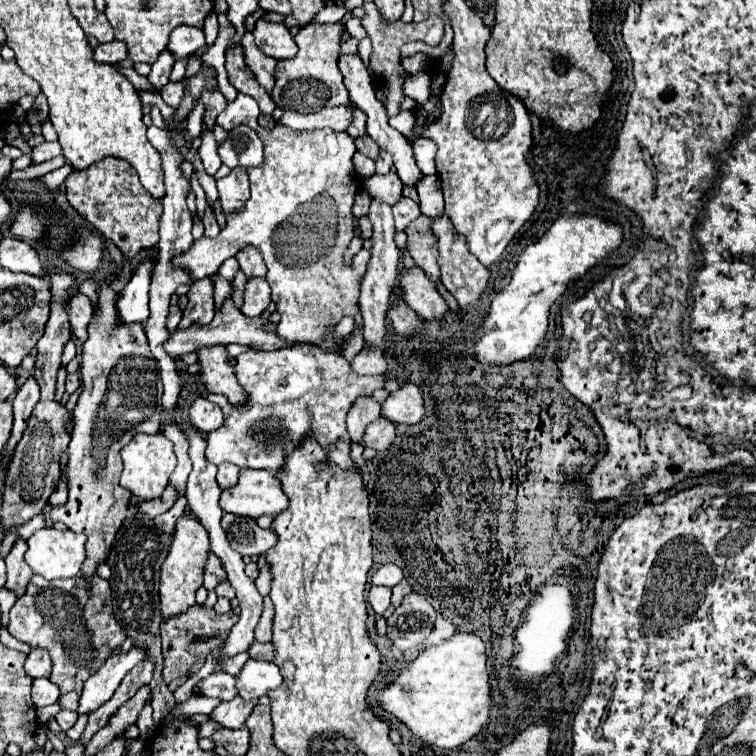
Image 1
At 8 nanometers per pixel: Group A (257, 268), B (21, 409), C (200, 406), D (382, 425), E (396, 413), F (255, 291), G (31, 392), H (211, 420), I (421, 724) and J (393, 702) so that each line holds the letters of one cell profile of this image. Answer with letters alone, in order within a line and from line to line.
A
B G
C H
D
E
F
I J

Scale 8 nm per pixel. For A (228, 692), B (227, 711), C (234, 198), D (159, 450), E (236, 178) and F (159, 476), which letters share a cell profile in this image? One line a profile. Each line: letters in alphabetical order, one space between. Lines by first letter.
A
B
C E
D F

